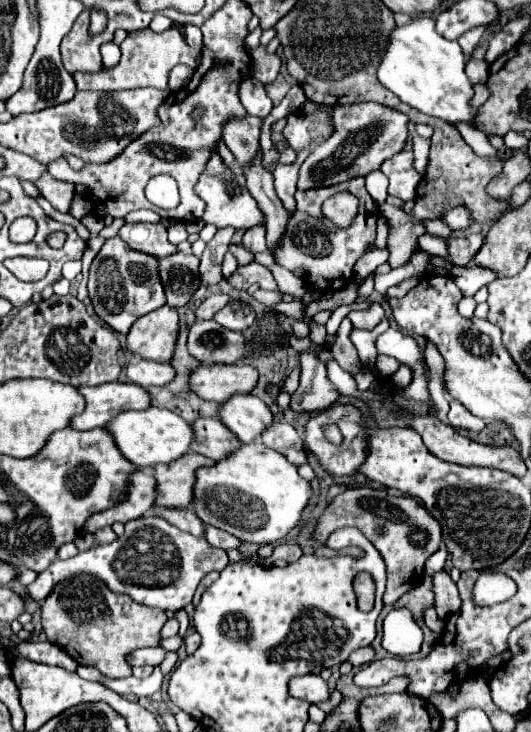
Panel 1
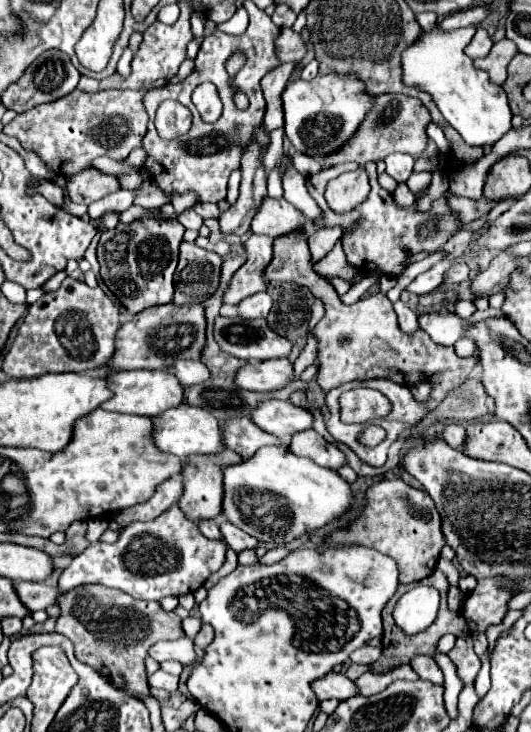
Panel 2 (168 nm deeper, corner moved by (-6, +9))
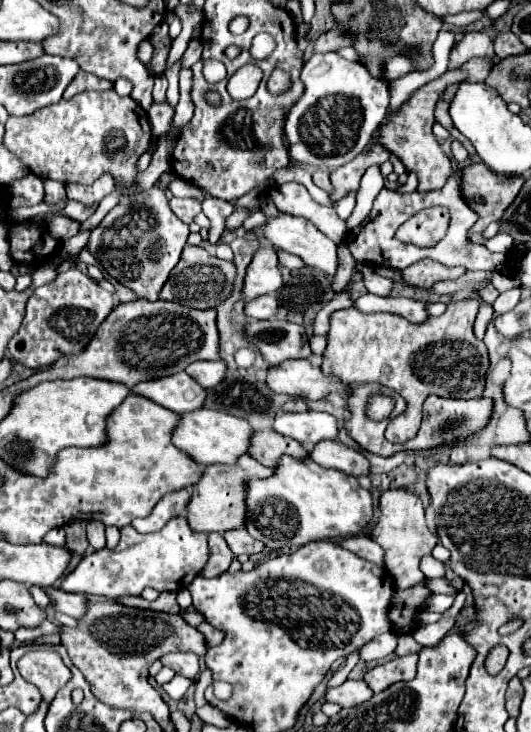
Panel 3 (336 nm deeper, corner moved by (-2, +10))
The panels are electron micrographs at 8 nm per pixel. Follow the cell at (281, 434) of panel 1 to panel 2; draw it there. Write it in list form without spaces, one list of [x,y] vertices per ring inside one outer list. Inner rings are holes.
[[[313,429],[299,431],[297,435],[293,435],[289,449],[299,457],[313,459],[321,467],[339,469],[341,465],[345,465],[345,455],[335,445],[327,443],[321,435],[317,435]]]

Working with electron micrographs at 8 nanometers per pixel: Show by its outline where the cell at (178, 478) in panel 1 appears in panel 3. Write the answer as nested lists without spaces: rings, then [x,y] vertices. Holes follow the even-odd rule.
[[[249,454],[241,456],[235,466],[221,466],[213,464],[207,466],[201,480],[193,486],[193,496],[187,506],[187,520],[189,526],[197,532],[227,532],[227,530],[237,530],[245,528],[245,518],[247,518],[247,506],[245,506],[245,482],[251,478],[269,478],[273,476],[273,468],[267,468],[259,464],[255,458]]]

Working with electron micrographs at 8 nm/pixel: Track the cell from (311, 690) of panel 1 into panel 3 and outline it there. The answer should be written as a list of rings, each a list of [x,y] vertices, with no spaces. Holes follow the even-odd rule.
[[[345,680],[345,684],[331,688],[327,692],[327,700],[339,704],[341,708],[353,708],[361,702],[367,702],[373,696],[373,690],[363,680]]]

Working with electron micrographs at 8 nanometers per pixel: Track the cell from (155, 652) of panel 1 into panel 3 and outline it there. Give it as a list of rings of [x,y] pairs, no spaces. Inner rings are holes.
[[[171,652],[161,658],[163,666],[169,666],[177,674],[193,680],[199,674],[199,656],[193,652]]]

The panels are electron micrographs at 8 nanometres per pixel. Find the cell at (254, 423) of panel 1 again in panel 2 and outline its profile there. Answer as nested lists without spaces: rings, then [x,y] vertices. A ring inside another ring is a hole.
[[[267,399],[265,403],[259,403],[253,409],[251,419],[265,433],[277,435],[283,441],[287,441],[297,431],[309,429],[313,425],[313,415],[303,407],[293,405],[289,399]]]

